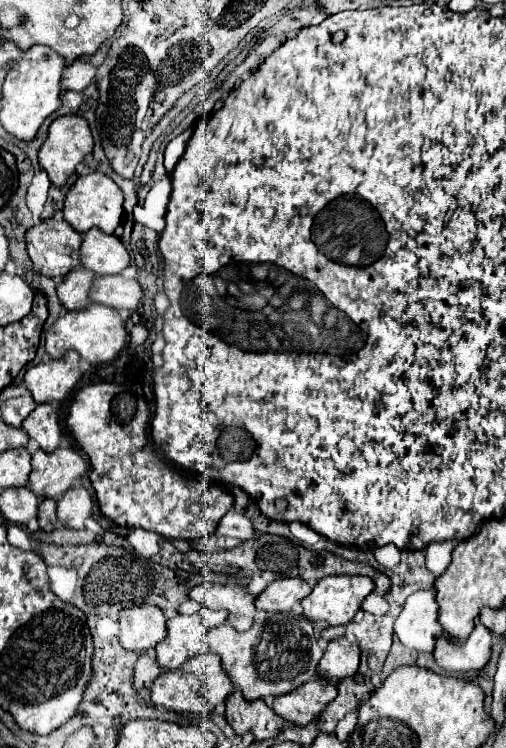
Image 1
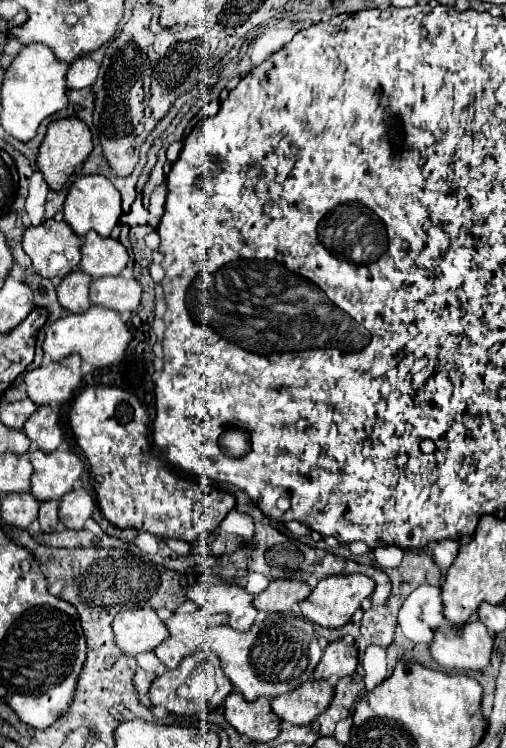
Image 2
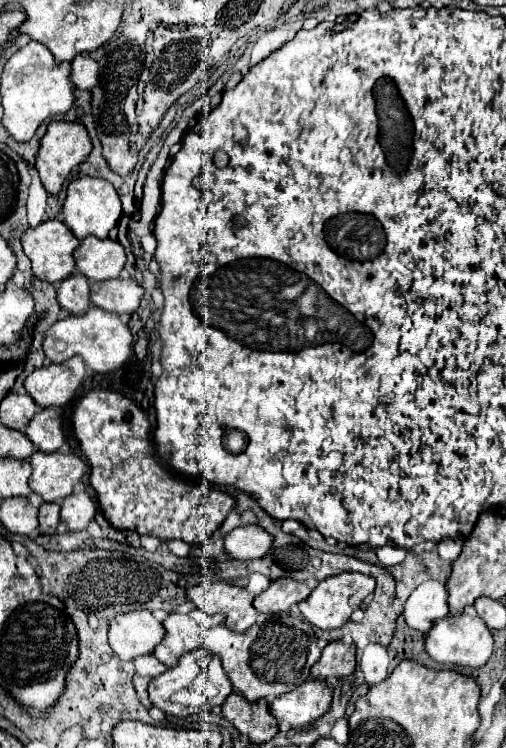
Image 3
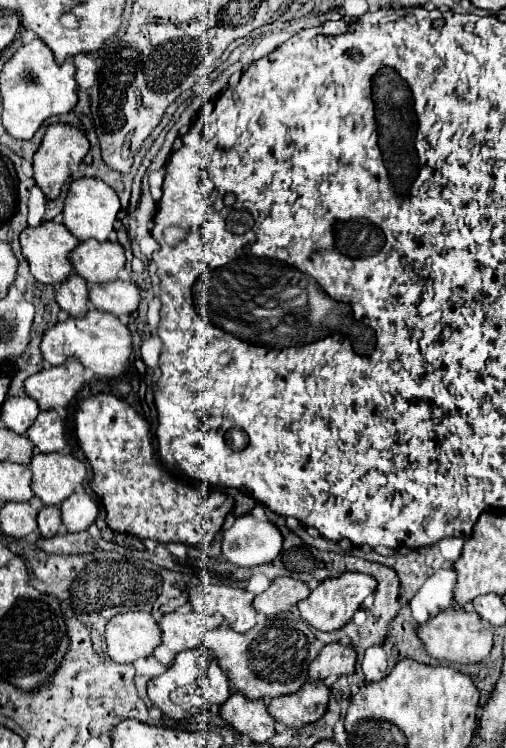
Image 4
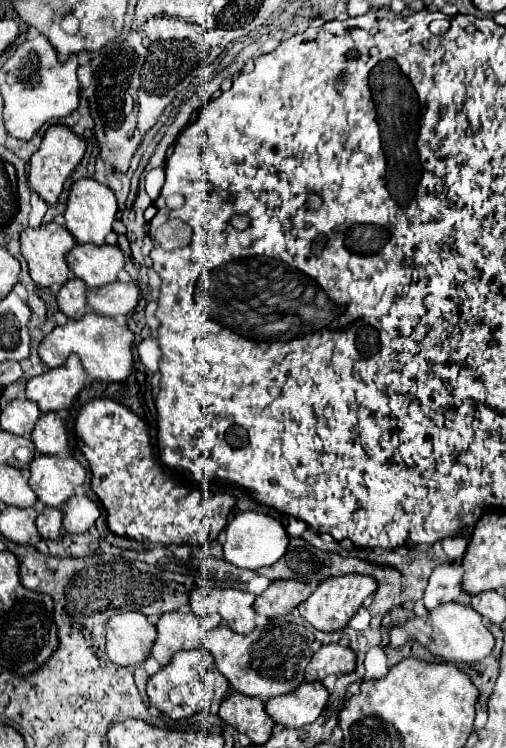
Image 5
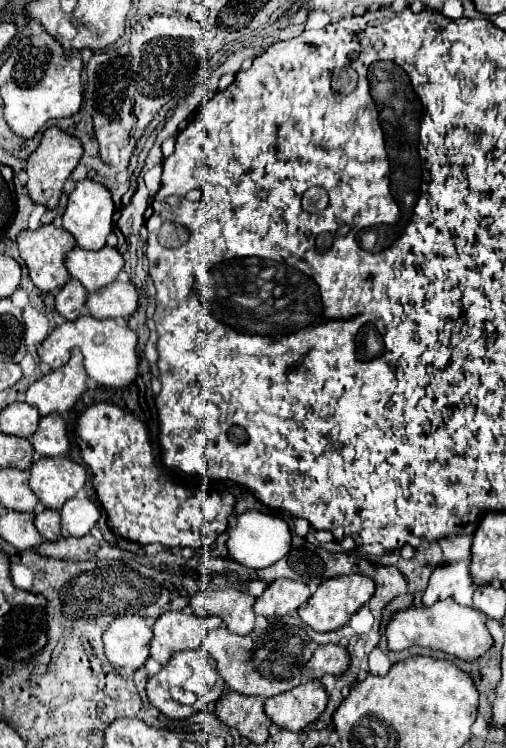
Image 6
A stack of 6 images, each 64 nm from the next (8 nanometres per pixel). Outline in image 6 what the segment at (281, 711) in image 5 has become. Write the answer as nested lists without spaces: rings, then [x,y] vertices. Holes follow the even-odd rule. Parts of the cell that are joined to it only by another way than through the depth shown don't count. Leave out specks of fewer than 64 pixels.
[[[312,680],[290,692],[268,698],[264,702],[264,712],[282,730],[300,732],[324,712],[326,700],[328,694],[320,680]]]

